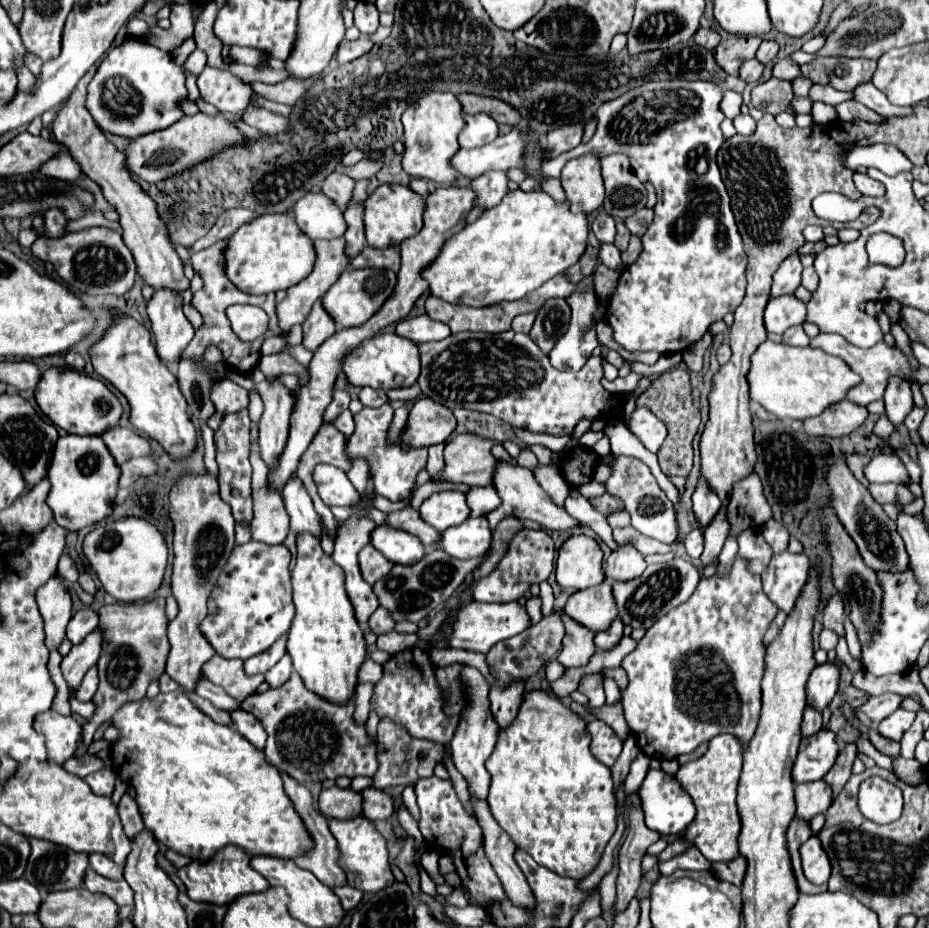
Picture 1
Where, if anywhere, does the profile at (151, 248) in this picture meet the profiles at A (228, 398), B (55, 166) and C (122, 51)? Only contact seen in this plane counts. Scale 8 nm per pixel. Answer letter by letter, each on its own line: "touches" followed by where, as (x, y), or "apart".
A: apart
B: touches (76, 161)
C: touches (86, 106)

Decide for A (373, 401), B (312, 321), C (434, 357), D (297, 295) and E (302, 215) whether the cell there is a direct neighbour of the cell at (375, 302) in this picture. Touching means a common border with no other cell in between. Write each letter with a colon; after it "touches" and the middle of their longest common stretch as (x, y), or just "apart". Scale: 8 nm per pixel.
A: apart
B: touches (329, 313)
C: apart
D: touches (334, 282)
E: apart

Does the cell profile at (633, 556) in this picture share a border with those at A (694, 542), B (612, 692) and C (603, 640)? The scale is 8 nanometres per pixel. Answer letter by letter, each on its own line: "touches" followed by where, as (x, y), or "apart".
A: apart
B: apart
C: apart

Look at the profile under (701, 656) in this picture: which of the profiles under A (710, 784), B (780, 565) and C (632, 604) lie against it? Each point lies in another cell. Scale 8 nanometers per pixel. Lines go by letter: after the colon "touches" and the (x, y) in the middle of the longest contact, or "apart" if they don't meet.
A: touches (732, 735)
B: touches (766, 594)
C: touches (678, 604)

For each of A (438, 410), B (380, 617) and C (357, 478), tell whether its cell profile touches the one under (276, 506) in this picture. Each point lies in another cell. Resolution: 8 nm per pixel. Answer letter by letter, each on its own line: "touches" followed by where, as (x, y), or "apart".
A: apart
B: apart
C: apart

